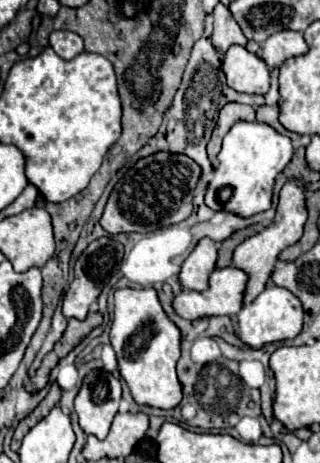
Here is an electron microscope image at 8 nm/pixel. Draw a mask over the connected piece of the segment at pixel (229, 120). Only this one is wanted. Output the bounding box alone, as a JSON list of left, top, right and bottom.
[208,104,256,166]

